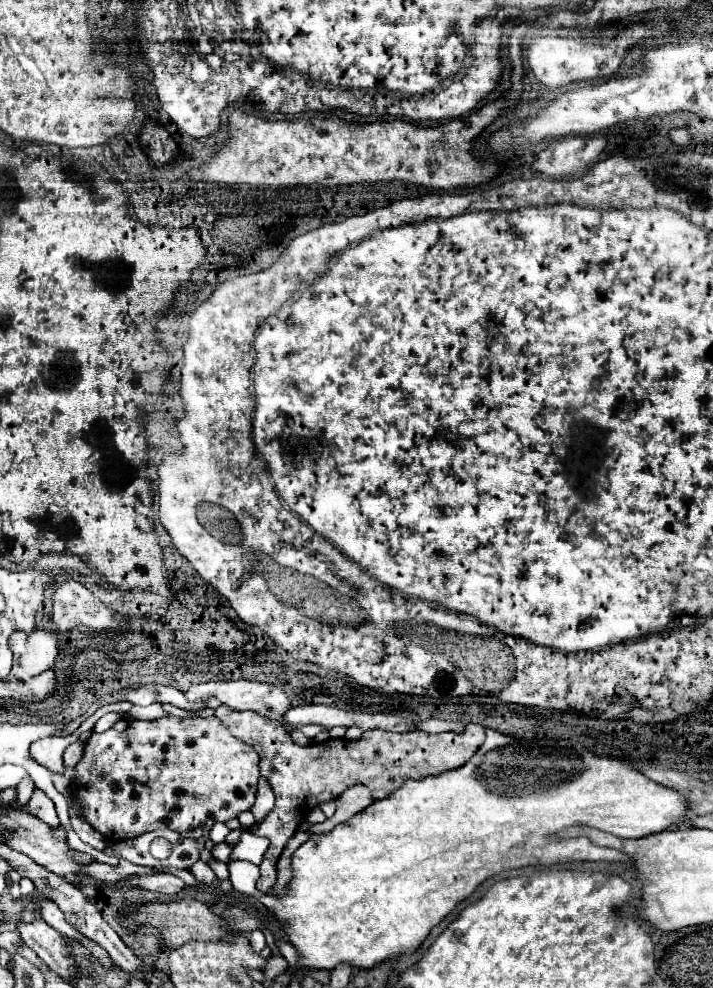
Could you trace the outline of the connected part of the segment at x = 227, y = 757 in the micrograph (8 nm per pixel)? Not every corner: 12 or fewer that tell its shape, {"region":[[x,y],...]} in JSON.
{"region":[[120,719],[76,765],[112,843],[204,837],[254,805],[258,753],[204,719]]}

